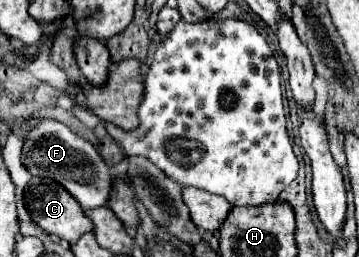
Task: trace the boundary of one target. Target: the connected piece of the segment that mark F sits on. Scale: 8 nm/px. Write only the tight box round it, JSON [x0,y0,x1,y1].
[23,120,113,210]

